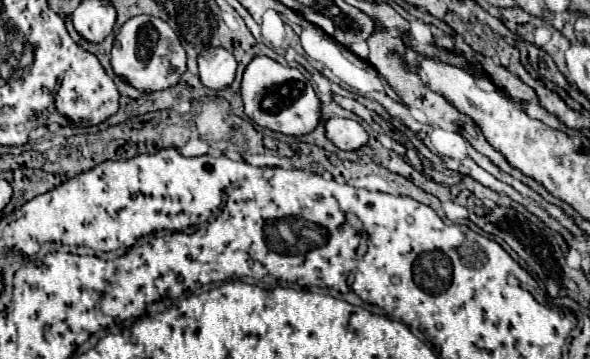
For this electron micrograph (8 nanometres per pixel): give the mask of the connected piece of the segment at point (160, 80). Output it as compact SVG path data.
M134 16L116 34L112 48L112 68L140 92L162 92L176 86L186 72L186 52L174 30L160 18Z

